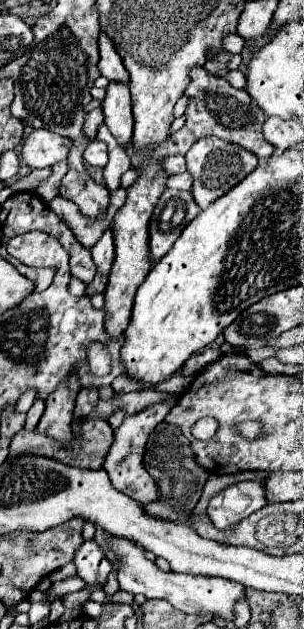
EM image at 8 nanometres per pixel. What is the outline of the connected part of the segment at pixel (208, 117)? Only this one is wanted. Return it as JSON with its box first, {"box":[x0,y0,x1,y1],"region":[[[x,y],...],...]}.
{"box":[126,67,274,169],"region":[[[202,67],[190,69],[190,85],[184,89],[184,95],[188,97],[188,107],[186,107],[186,123],[180,131],[172,133],[166,143],[158,147],[146,147],[146,149],[136,149],[128,147],[126,153],[130,157],[132,169],[138,169],[144,161],[148,159],[166,159],[170,155],[184,155],[198,139],[216,135],[228,143],[236,143],[248,151],[252,151],[260,159],[268,159],[274,153],[274,147],[264,139],[262,135],[262,125],[266,121],[266,115],[262,109],[254,103],[254,99],[246,93],[246,89],[234,89],[226,79],[210,75]]]}

